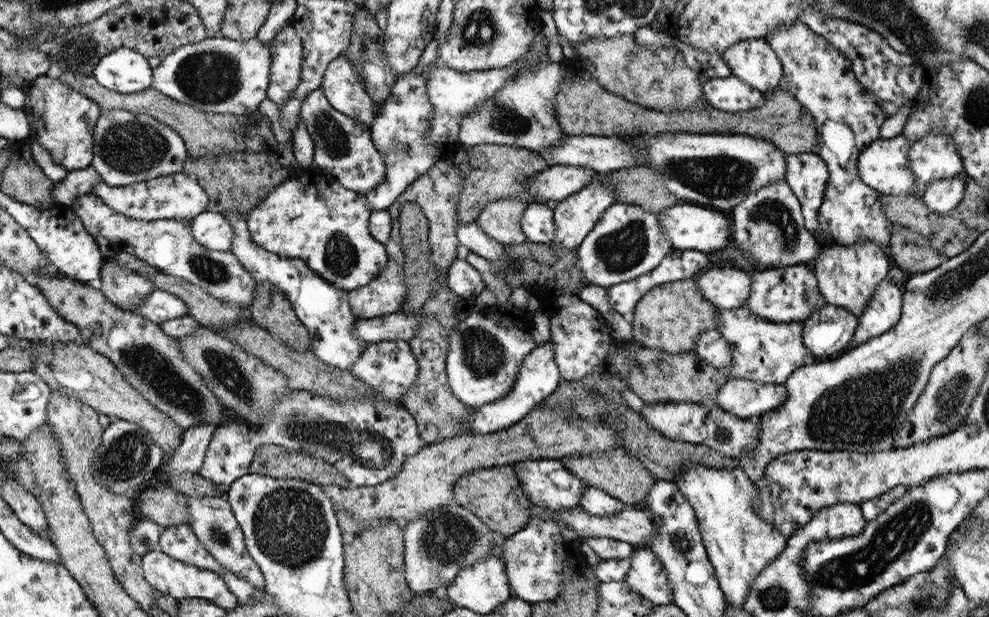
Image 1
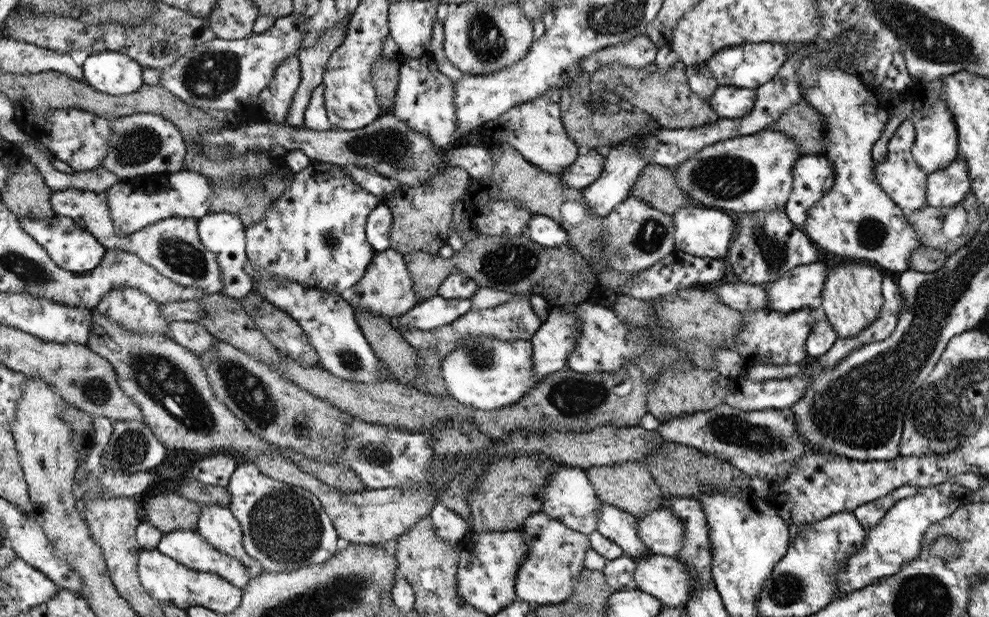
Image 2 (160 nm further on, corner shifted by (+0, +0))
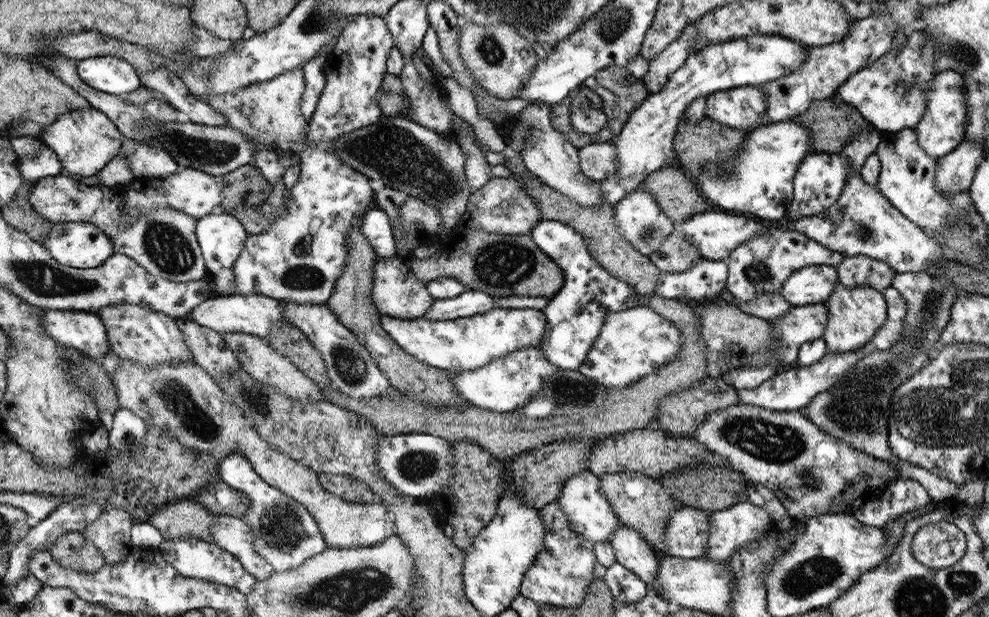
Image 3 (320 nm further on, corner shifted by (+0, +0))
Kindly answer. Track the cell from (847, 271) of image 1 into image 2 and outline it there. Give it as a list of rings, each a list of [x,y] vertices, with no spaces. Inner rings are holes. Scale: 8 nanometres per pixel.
[[[864,261],[857,264],[834,264],[828,268],[829,275],[822,291],[821,308],[836,331],[837,338],[856,336],[879,318],[883,304],[882,269]]]

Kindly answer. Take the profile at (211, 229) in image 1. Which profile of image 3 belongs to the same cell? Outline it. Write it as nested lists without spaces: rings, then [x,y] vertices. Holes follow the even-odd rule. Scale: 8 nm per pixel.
[[[215,212],[203,216],[198,219],[198,228],[195,229],[195,234],[198,236],[199,245],[203,251],[203,258],[206,260],[207,269],[210,271],[210,277],[214,278],[215,291],[218,291],[218,296],[224,296],[233,289],[235,276],[233,273],[233,264],[236,262],[240,251],[244,248],[249,232],[246,232],[242,223],[232,214],[216,214]]]

